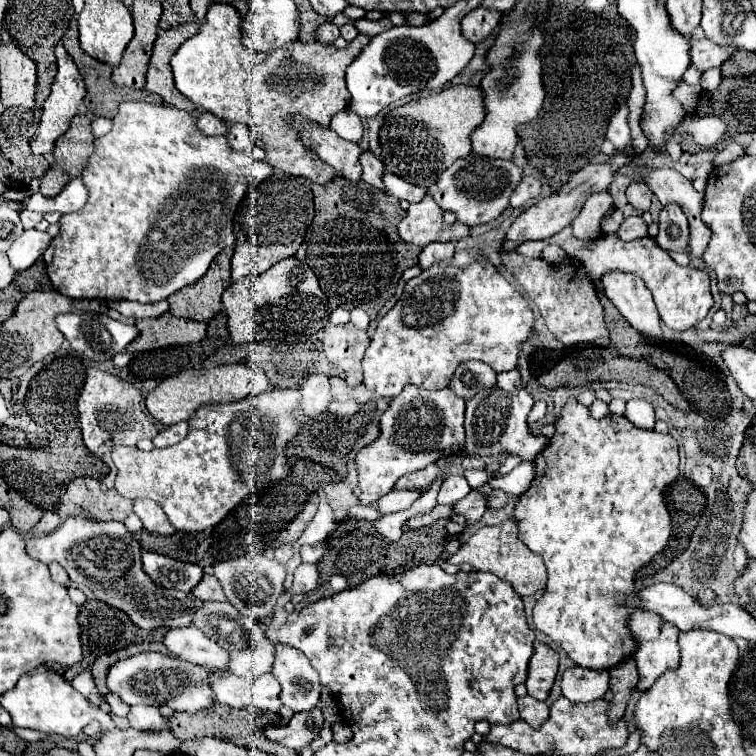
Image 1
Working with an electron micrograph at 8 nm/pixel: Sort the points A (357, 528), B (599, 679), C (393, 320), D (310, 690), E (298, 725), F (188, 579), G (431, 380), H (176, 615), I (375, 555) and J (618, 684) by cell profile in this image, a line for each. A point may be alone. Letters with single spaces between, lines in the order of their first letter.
A I
B
C G
D
E
F
H
J

